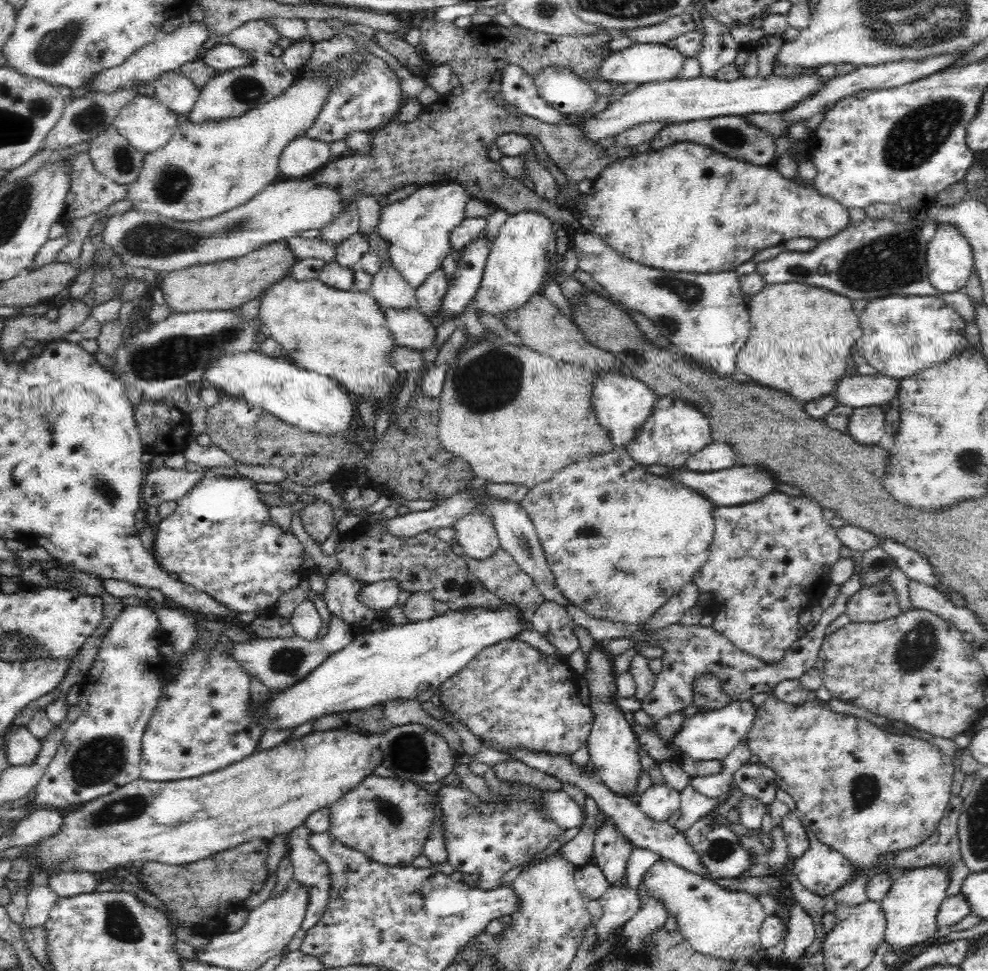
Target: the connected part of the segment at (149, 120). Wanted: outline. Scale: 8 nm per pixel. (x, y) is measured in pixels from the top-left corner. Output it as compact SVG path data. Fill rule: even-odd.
M141 93L120 110L114 127L134 148L146 154L168 144L178 126L176 117L155 96Z

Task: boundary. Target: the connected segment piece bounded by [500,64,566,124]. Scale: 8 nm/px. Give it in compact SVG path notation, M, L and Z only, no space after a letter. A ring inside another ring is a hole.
M508 64L502 72L502 98L524 114L550 124L562 124L566 115L550 106L540 95L534 79L523 68Z

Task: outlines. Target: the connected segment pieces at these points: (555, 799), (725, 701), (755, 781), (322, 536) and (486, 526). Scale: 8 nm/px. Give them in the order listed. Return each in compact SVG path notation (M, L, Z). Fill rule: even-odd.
M565 791L549 792L540 794L543 798L543 810L546 818L556 821L564 829L572 829L573 832L583 823L585 818L583 808L577 804Z
M706 672L696 676L690 684L692 691L692 707L696 707L698 715L727 708L735 702L735 698L724 691L723 683L716 673Z
M760 763L746 764L734 774L735 786L748 798L757 798L769 806L776 800L775 772Z
M322 501L301 504L301 507L303 528L316 543L322 544L326 538L330 538L330 533L334 530L336 511L327 502Z
M474 510L452 524L458 544L474 560L490 558L499 548L499 540L489 516Z

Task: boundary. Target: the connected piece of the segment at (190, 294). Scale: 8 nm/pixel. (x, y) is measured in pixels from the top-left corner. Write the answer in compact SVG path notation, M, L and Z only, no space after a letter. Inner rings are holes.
M279 241L257 247L242 258L175 271L159 282L161 303L168 306L171 314L236 309L278 282L291 271L295 261L296 257L286 242Z

